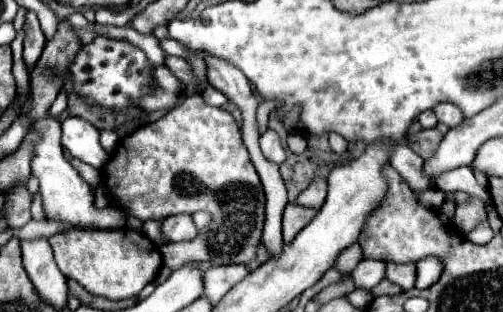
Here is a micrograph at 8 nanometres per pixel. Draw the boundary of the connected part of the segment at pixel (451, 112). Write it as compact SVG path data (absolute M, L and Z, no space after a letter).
M440 102L436 104L434 108L434 114L438 116L438 122L450 126L450 128L456 128L464 118L462 118L462 112L456 104L450 104L450 102Z

